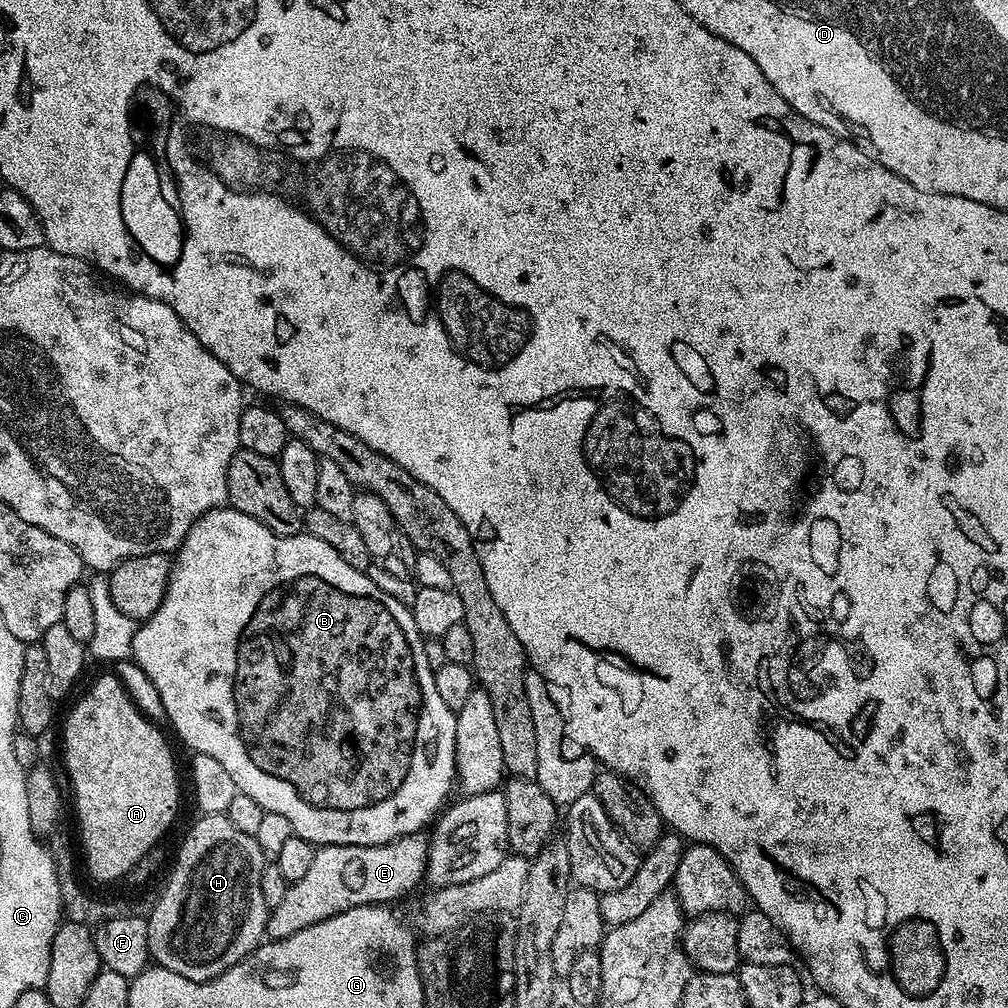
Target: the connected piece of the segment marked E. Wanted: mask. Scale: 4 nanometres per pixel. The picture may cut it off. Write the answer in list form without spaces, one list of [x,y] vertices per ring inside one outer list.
[[[409,834],[397,837],[395,840],[379,842],[380,844],[325,844],[317,847],[314,854],[314,862],[309,866],[304,877],[298,878],[298,882],[289,884],[285,897],[278,906],[268,913],[267,939],[279,942],[296,936],[298,930],[312,928],[314,922],[328,920],[334,914],[351,912],[354,908],[361,908],[364,904],[378,904],[388,906],[391,900],[404,896],[419,880],[425,879],[428,871],[428,846],[429,837]]]

